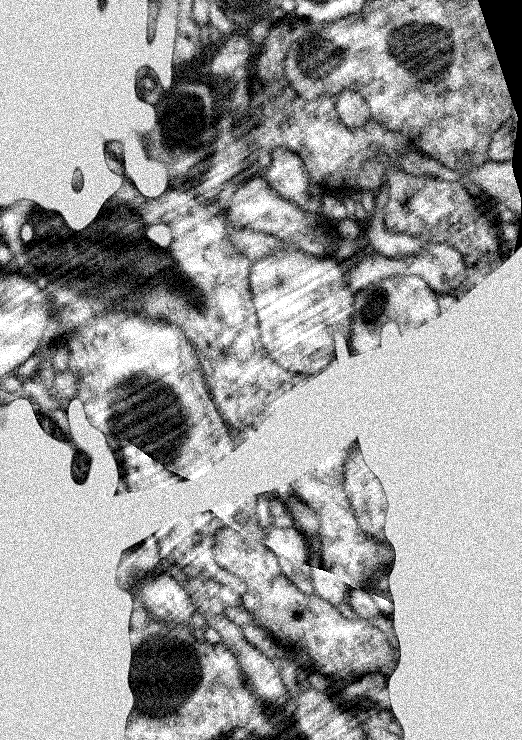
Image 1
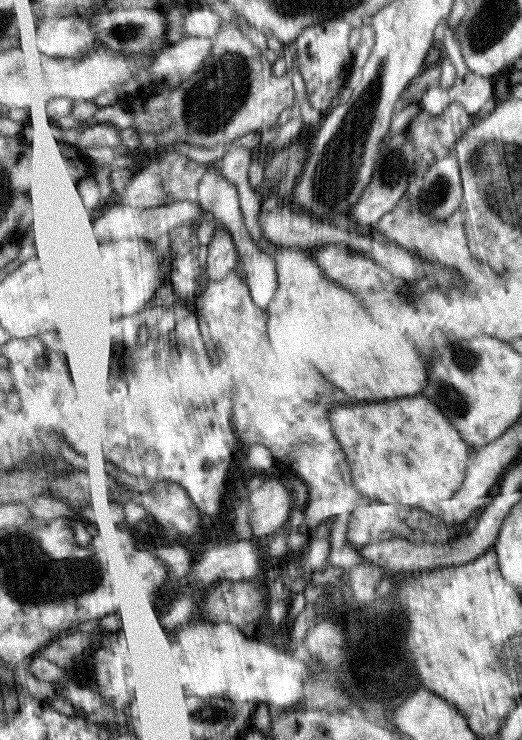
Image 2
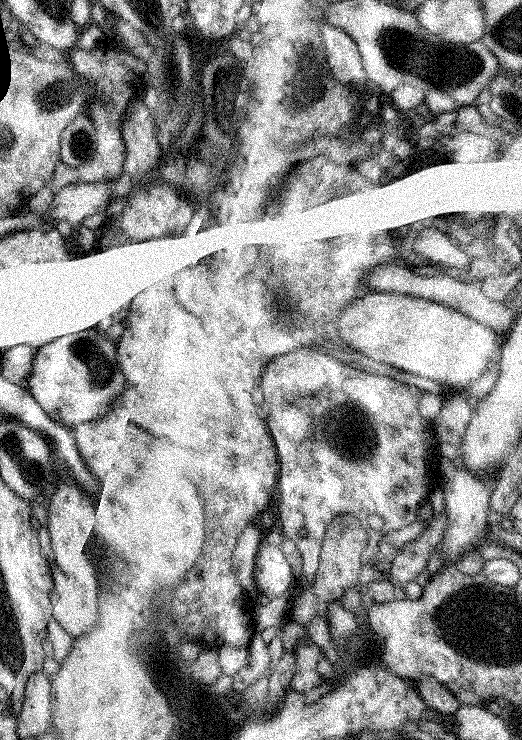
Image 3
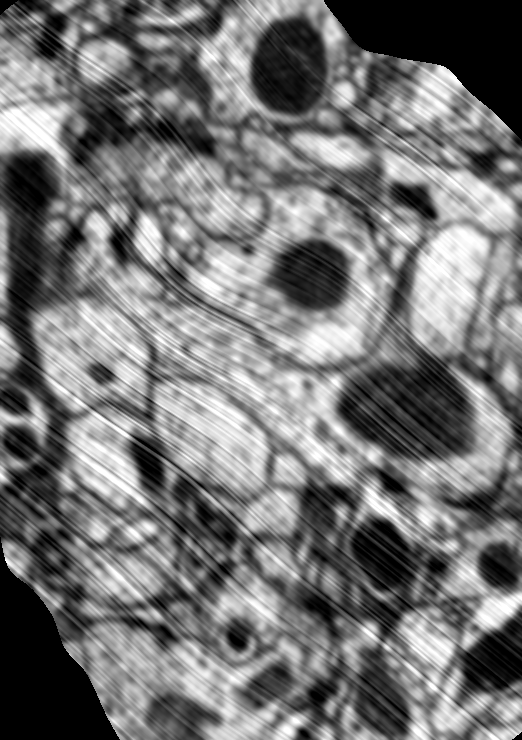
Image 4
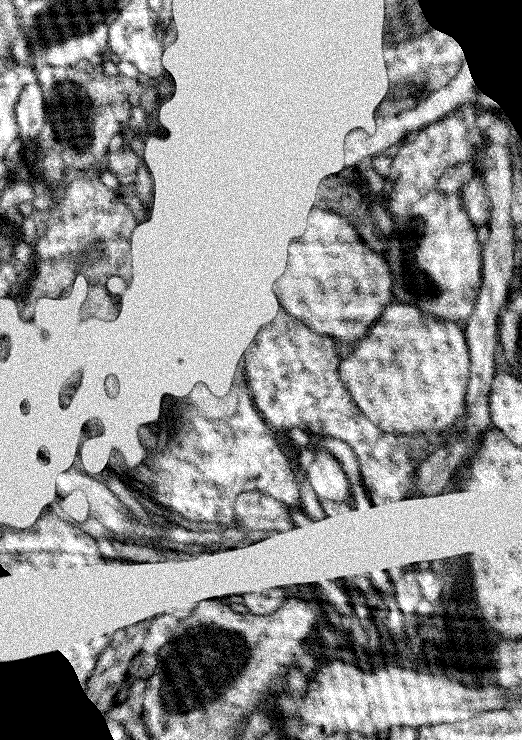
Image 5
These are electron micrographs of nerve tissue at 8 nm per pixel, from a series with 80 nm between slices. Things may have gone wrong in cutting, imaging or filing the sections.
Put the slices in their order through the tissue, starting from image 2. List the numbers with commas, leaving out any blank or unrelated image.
2, 5, 3, 4, 1

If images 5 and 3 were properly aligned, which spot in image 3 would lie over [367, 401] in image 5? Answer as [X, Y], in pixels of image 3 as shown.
[186, 524]

